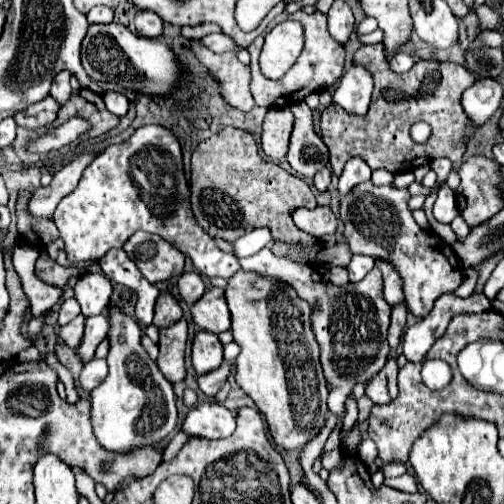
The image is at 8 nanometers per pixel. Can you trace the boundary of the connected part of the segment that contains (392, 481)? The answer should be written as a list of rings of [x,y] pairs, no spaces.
[[[403,474],[399,478],[389,478],[389,480],[385,480],[385,484],[391,488],[397,488],[397,490],[403,490],[403,492],[417,492],[415,478],[411,474]]]

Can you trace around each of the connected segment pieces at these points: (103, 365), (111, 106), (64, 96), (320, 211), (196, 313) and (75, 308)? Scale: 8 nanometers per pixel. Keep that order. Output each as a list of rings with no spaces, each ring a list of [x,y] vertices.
[[[89,360],[85,366],[83,366],[83,372],[81,376],[77,378],[77,384],[85,390],[85,392],[91,392],[97,384],[101,384],[101,380],[105,380],[109,368],[107,368],[107,360]]]
[[[115,90],[105,92],[105,94],[103,94],[103,100],[105,100],[107,110],[113,112],[115,116],[119,116],[119,118],[123,118],[123,116],[129,112],[129,100],[127,100],[127,96],[121,94],[121,92],[115,92]]]
[[[59,72],[53,80],[53,86],[51,86],[51,96],[59,102],[59,104],[65,104],[71,96],[71,86],[69,86],[69,78],[71,78],[71,72]]]
[[[315,206],[313,210],[297,208],[293,212],[293,222],[297,228],[315,238],[335,234],[337,230],[337,216],[331,212],[329,206]]]
[[[221,288],[207,290],[193,306],[191,306],[193,322],[201,330],[209,330],[213,334],[221,334],[231,328],[231,316],[229,308],[223,296]]]
[[[67,298],[61,302],[61,308],[59,308],[59,324],[65,326],[69,324],[75,316],[79,316],[81,310],[79,310],[79,304],[75,298]]]

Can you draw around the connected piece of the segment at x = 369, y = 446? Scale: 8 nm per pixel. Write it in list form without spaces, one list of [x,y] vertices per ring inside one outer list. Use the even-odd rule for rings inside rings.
[[[363,438],[359,444],[359,456],[365,464],[373,464],[377,460],[377,448],[371,438]]]

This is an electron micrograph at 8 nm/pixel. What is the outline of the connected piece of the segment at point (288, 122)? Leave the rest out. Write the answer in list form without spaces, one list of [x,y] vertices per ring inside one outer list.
[[[271,108],[263,120],[261,146],[271,160],[283,160],[287,154],[289,134],[293,128],[293,114],[289,108]]]

